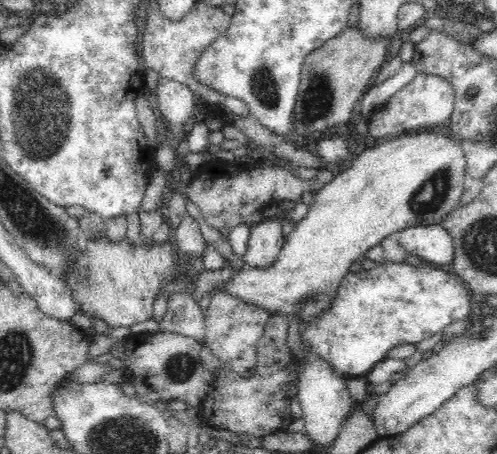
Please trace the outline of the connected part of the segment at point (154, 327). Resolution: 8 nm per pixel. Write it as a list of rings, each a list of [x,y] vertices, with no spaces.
[[[184,282],[184,284],[178,284],[178,286],[172,287],[177,287],[177,289],[171,290],[171,288],[168,288],[166,296],[168,300],[168,310],[166,310],[164,318],[158,320],[158,322],[154,318],[150,318],[145,320],[145,322],[134,324],[134,326],[130,327],[132,336],[136,336],[139,333],[174,333],[194,338],[194,340],[198,341],[201,346],[203,346],[203,344],[207,343],[205,338],[204,311],[200,308],[198,302],[196,302],[196,300],[194,300],[191,296],[192,289],[189,288],[189,285],[186,282]]]

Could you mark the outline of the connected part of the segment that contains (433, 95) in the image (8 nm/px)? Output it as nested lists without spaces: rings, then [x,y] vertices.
[[[418,72],[414,76],[414,80],[410,80],[406,86],[402,86],[394,95],[386,102],[386,105],[378,108],[372,114],[372,118],[368,120],[368,134],[378,142],[384,139],[393,139],[406,133],[427,131],[448,124],[455,108],[456,97],[453,86],[441,76],[433,74]]]

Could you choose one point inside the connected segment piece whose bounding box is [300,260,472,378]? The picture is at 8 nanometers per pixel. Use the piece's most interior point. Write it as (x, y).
(395, 303)

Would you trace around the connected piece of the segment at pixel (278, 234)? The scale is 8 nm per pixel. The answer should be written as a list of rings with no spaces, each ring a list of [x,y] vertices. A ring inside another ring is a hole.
[[[281,216],[264,218],[251,225],[247,250],[242,258],[247,266],[268,268],[276,262],[285,243],[282,226]]]

